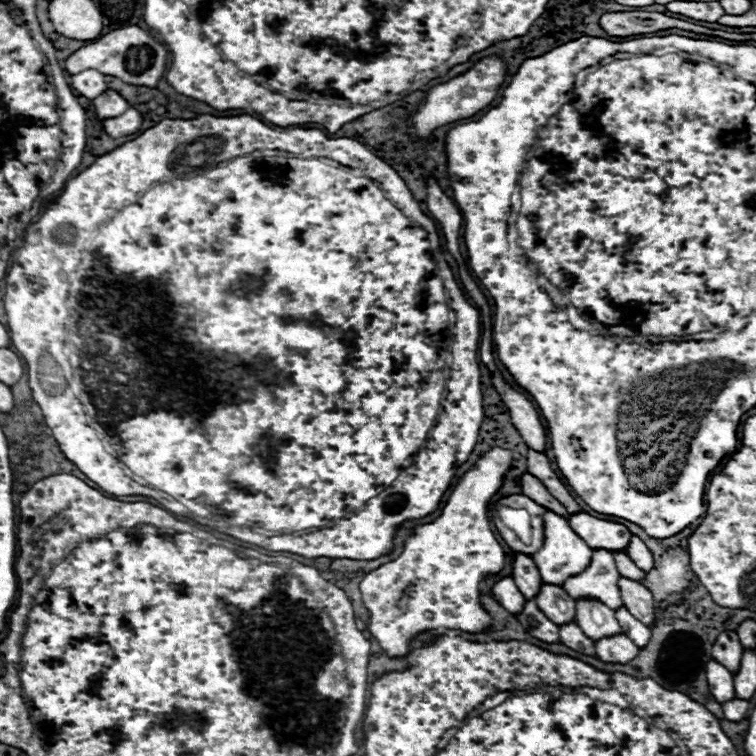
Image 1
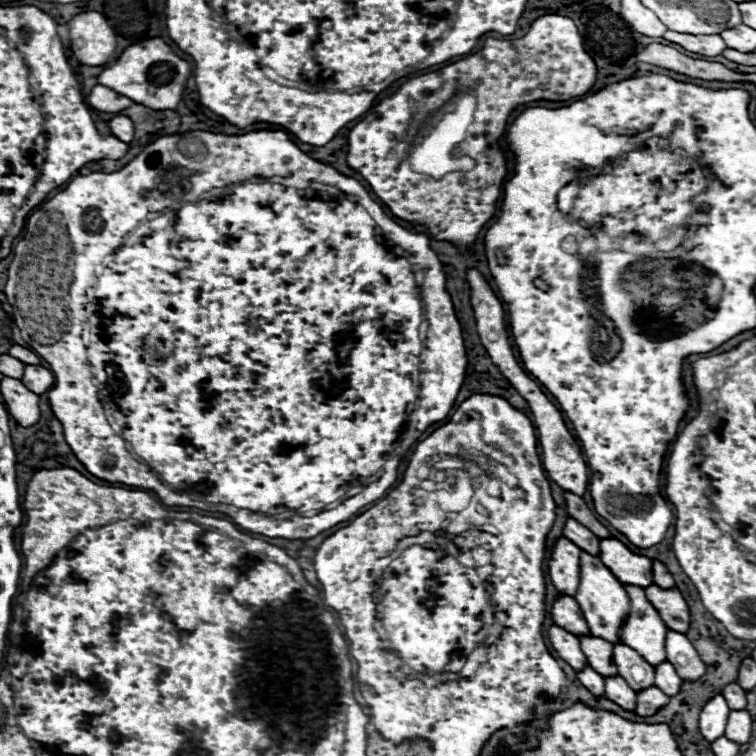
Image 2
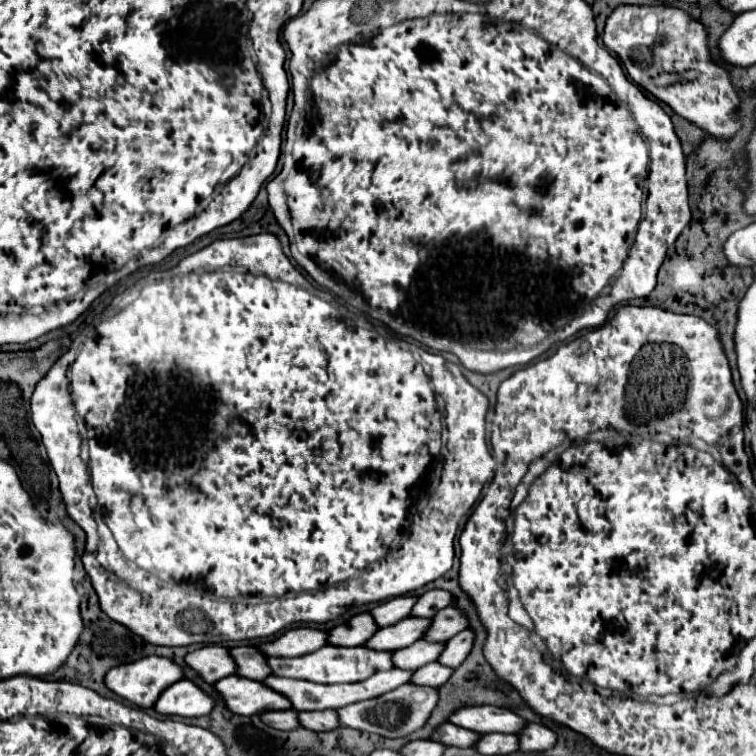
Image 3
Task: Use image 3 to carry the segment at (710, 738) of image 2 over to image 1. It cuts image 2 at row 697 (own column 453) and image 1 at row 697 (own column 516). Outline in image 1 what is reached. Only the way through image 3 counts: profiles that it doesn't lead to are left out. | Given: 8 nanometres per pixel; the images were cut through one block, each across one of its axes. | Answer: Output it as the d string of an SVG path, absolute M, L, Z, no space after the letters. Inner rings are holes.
M712 658L706 662L706 674L708 674L708 686L712 690L712 696L720 704L734 698L734 676L726 666L722 666Z

